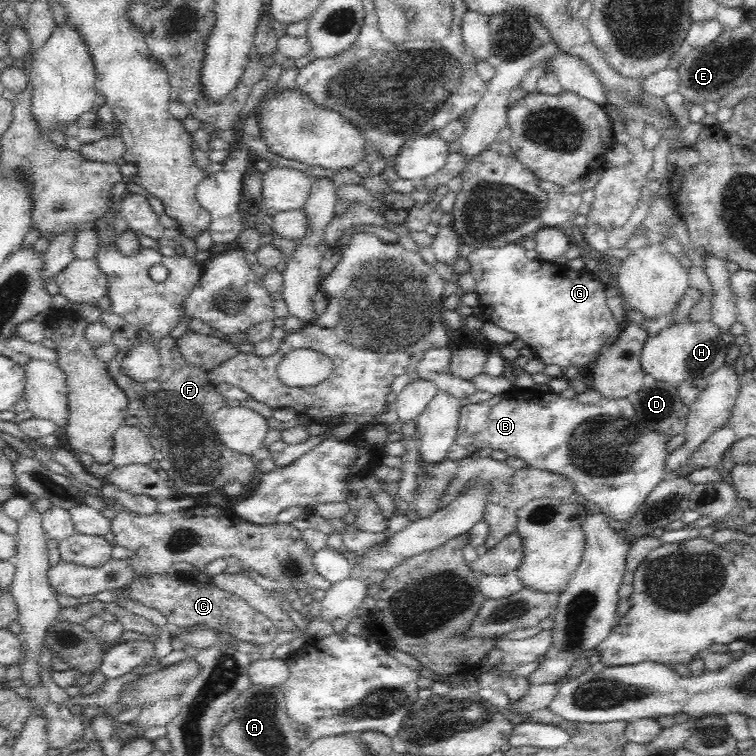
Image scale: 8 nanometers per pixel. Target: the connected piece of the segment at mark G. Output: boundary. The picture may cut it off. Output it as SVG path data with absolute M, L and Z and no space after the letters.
M509 244L498 248L475 248L467 256L471 266L470 272L475 280L475 292L480 302L478 306L484 318L526 342L533 350L534 356L545 366L556 364L564 371L573 364L579 370L586 368L622 331L622 325L614 319L606 305L604 292L607 286L600 281L597 274L589 272L586 268L576 271L565 263L552 263L540 258L532 261L526 257L526 251L522 244Z

